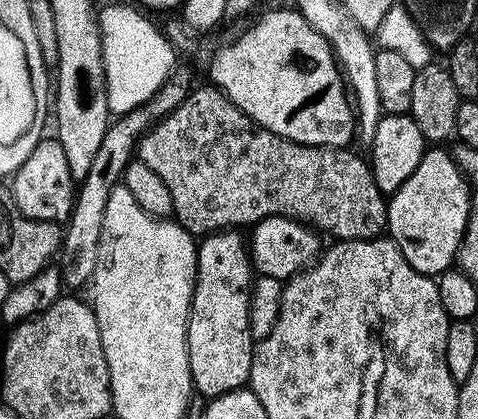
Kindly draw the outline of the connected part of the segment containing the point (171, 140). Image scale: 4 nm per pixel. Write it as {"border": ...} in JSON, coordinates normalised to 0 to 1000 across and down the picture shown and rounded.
{"border":[[[441,203],[412,217],[410,210],[395,215],[393,229],[358,270],[328,284],[293,325],[289,379],[339,422],[347,451],[356,451],[366,530],[404,566],[450,561],[479,547],[519,547],[561,513],[642,532],[680,563],[697,561],[692,568],[703,575],[791,570],[805,558],[812,537],[812,475],[791,451],[764,372],[759,379],[743,370],[728,351],[617,341],[552,303],[538,303],[469,217]]]}

